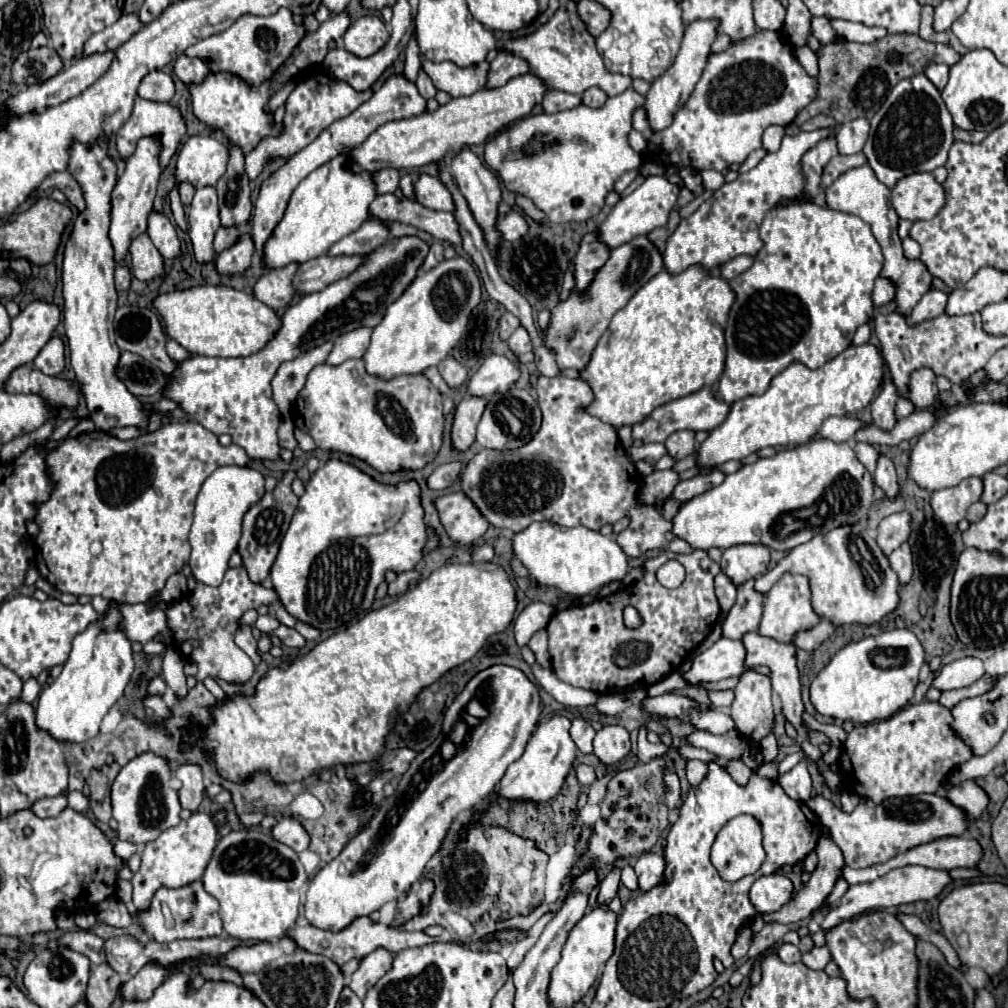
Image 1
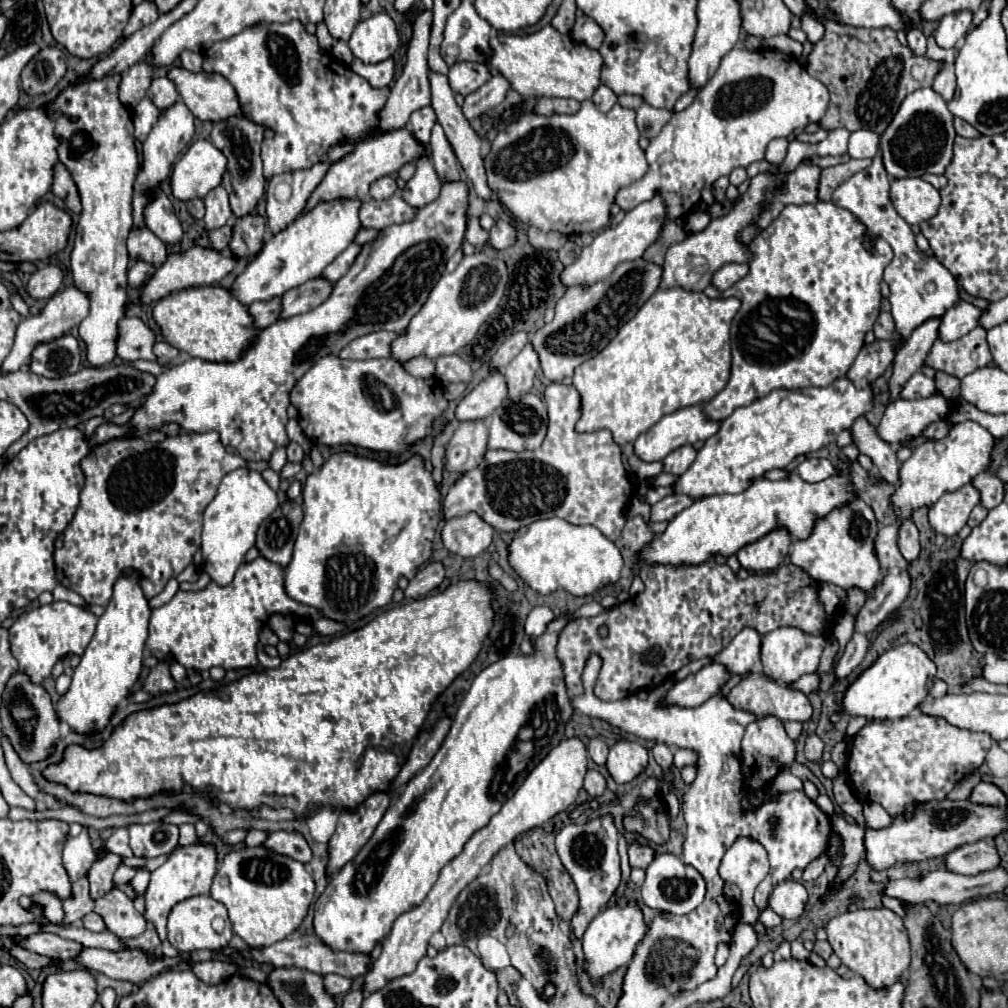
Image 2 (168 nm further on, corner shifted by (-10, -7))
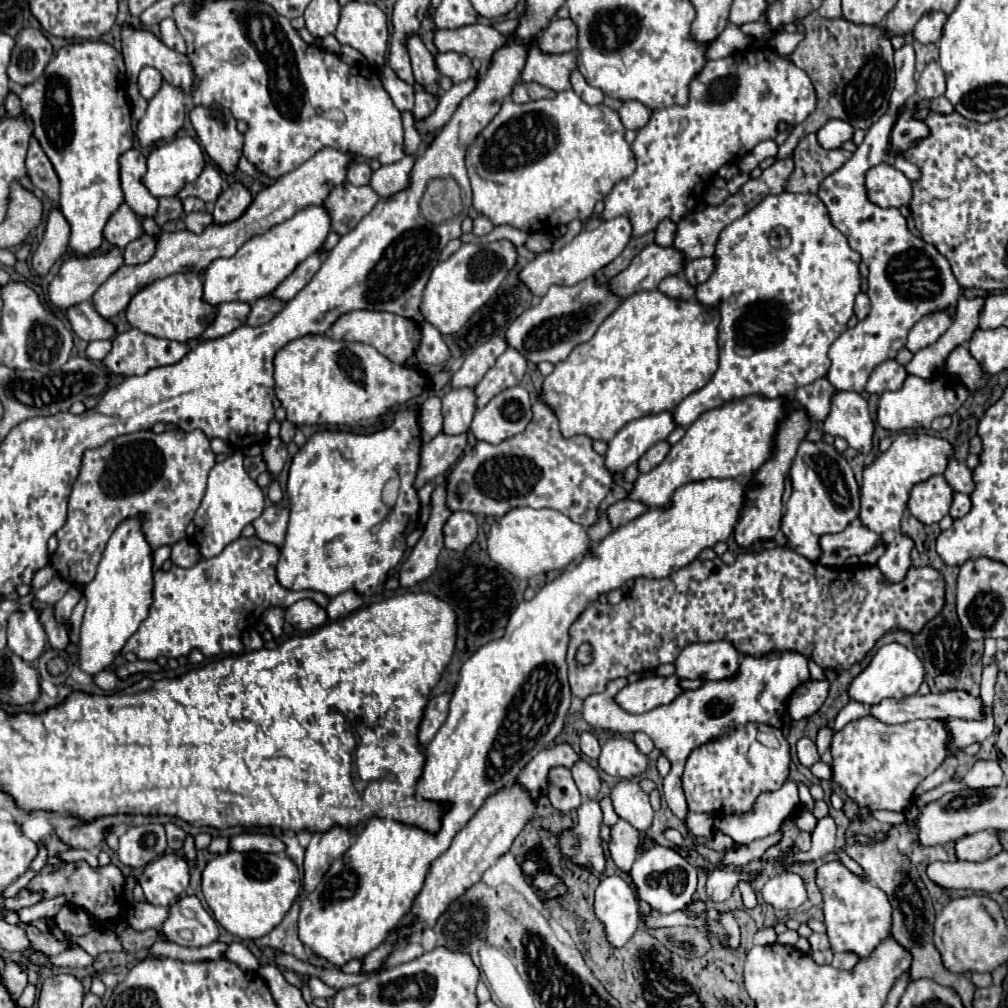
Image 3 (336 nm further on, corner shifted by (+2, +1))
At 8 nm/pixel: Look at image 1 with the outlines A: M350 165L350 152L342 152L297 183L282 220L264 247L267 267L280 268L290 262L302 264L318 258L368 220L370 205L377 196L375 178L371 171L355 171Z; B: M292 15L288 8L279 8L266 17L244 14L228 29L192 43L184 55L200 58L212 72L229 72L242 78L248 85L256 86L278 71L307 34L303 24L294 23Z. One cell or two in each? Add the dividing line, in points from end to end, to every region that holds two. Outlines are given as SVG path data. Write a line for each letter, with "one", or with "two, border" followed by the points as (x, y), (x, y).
A: one
B: one

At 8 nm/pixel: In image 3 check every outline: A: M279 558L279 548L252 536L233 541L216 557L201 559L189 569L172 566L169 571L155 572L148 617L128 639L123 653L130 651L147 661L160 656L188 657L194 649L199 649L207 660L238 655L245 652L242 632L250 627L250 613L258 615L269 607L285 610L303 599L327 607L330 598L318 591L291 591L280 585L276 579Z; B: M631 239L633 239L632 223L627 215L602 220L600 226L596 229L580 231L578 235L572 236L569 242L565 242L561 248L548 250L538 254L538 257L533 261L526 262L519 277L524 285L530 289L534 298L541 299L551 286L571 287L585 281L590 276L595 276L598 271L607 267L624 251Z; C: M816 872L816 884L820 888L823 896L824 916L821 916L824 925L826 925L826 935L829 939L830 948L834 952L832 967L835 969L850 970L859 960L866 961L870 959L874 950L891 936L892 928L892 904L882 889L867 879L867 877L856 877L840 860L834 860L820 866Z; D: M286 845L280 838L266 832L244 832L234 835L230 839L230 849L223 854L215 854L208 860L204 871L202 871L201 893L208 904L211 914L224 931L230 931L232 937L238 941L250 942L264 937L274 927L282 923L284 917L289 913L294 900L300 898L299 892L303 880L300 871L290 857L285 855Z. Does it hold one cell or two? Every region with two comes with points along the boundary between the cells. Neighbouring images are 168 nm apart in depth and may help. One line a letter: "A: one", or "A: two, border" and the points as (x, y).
A: one
B: one
C: two, border (834, 953), (850, 951), (859, 959)
D: two, border (229, 851), (258, 850), (261, 852), (284, 854)

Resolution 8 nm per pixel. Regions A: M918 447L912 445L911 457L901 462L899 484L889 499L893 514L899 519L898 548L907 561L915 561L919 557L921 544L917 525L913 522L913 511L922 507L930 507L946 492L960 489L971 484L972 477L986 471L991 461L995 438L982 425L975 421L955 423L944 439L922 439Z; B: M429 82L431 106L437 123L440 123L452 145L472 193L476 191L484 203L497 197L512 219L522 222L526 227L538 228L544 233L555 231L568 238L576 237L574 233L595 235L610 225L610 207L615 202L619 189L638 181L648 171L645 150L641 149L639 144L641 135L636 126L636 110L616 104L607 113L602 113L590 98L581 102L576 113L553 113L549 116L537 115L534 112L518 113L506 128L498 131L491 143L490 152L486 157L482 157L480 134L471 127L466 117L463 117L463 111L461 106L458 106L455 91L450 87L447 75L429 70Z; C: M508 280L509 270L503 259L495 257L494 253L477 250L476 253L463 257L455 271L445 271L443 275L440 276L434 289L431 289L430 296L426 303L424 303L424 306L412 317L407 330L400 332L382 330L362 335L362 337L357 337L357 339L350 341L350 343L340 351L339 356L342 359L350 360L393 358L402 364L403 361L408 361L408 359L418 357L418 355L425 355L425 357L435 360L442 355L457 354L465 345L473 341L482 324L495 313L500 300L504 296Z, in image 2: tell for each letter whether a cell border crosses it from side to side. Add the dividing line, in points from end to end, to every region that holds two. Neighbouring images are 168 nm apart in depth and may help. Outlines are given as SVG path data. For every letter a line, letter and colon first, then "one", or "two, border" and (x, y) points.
A: one
B: two, border (483, 157), (482, 164), (487, 186), (494, 196)
C: two, border (405, 332), (390, 344), (393, 357)

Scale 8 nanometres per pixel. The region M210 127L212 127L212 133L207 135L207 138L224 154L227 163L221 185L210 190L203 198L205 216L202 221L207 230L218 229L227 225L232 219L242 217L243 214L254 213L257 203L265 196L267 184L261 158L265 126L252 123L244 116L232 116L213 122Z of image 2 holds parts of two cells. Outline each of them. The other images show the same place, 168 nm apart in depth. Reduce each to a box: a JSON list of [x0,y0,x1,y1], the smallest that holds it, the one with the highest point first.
[[207,116,267,218],[203,185,234,229]]

